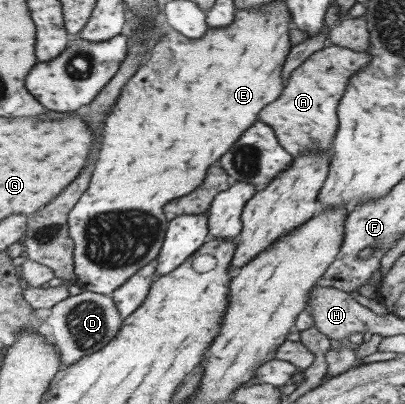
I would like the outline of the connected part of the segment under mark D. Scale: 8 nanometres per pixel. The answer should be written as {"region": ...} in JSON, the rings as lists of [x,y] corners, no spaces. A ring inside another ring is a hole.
{"region":[[[82,291],[76,295],[68,296],[55,303],[43,319],[50,327],[53,344],[60,353],[60,366],[65,367],[76,363],[80,358],[97,352],[118,331],[121,318],[110,296],[99,293]]]}

